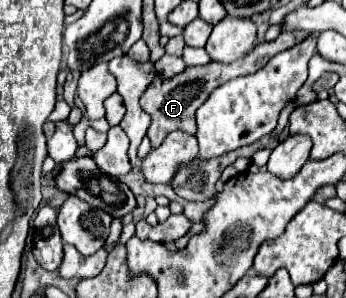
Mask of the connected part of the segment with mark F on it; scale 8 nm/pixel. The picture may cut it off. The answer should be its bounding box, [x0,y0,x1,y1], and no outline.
[143,32,309,148]

